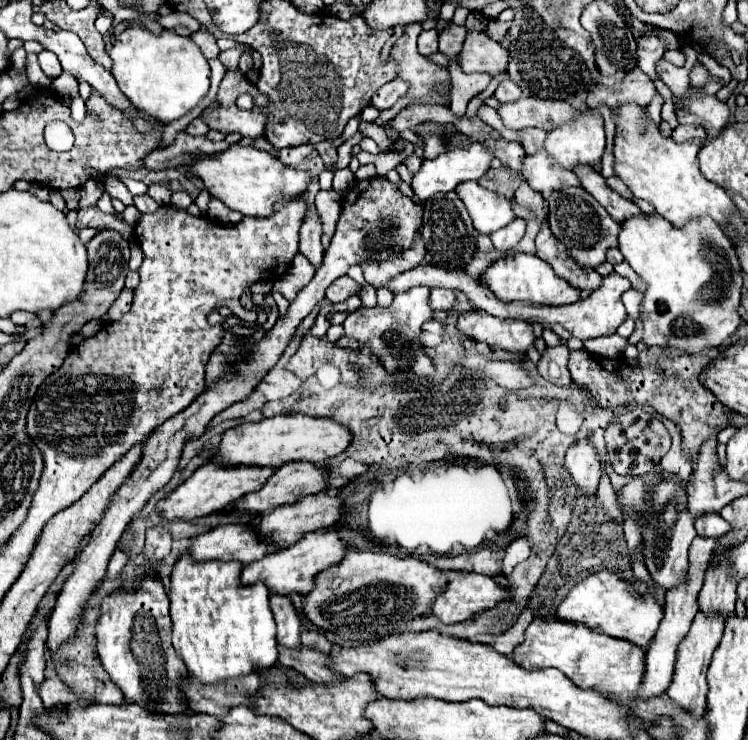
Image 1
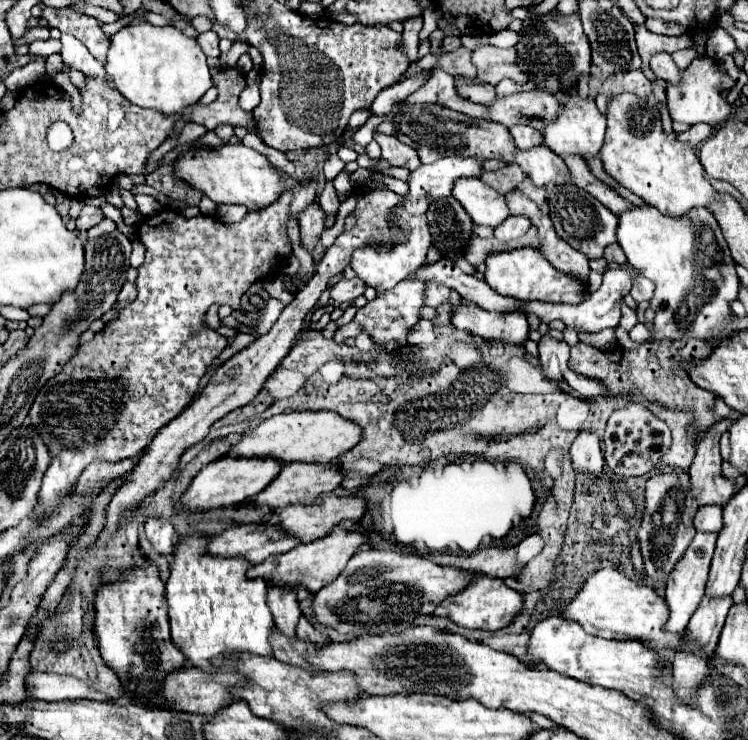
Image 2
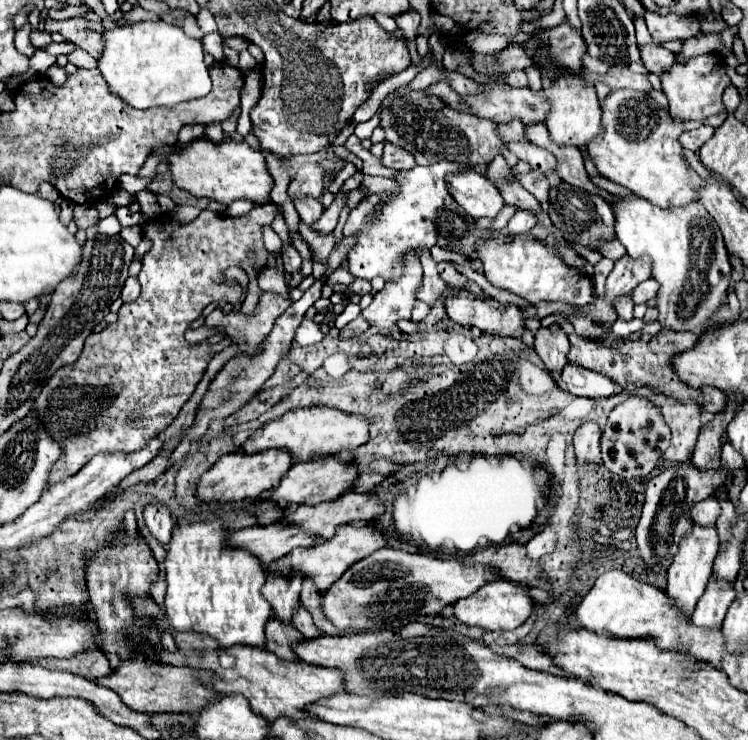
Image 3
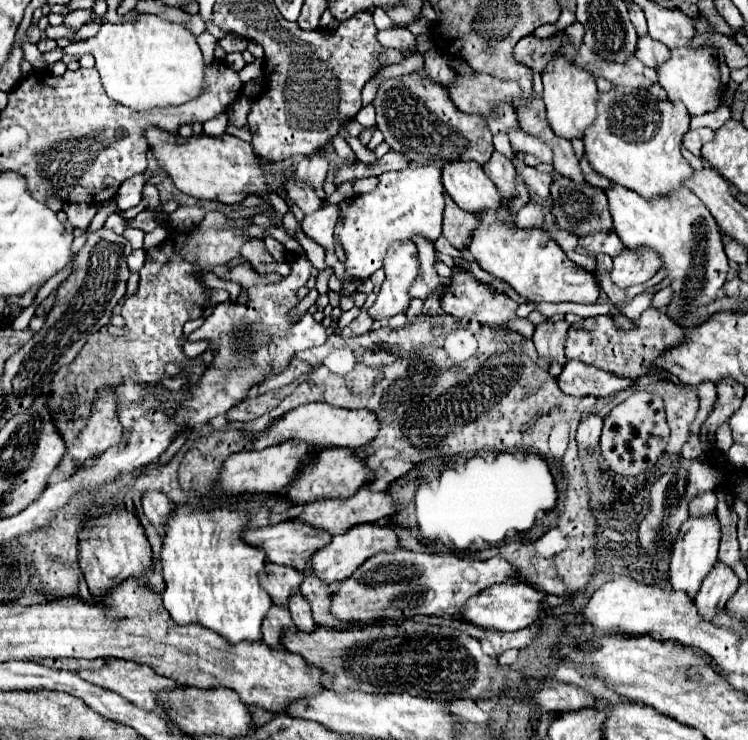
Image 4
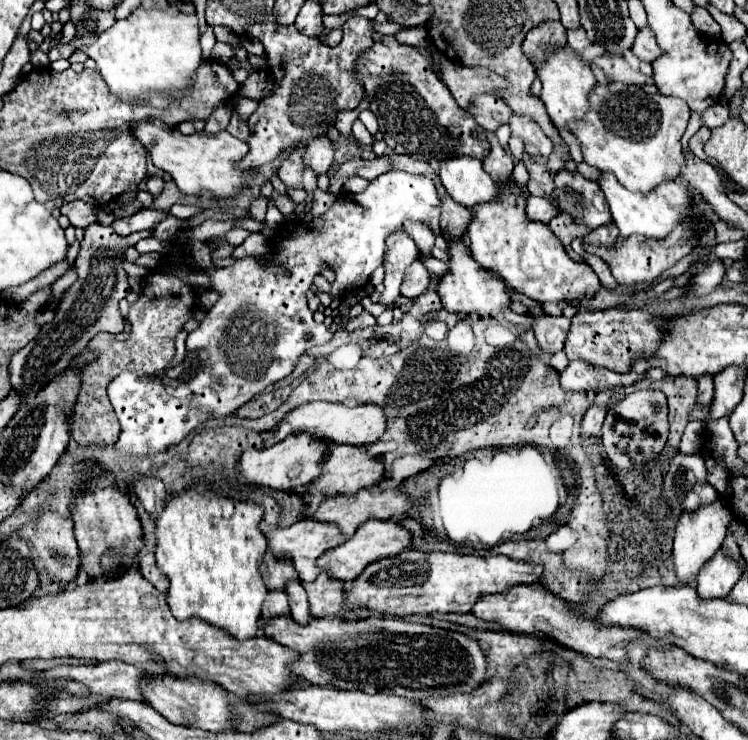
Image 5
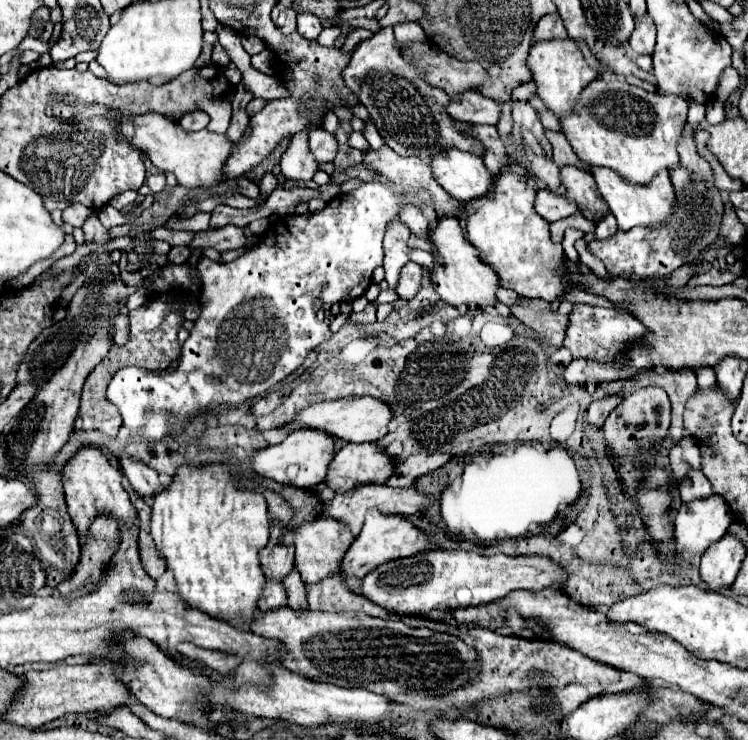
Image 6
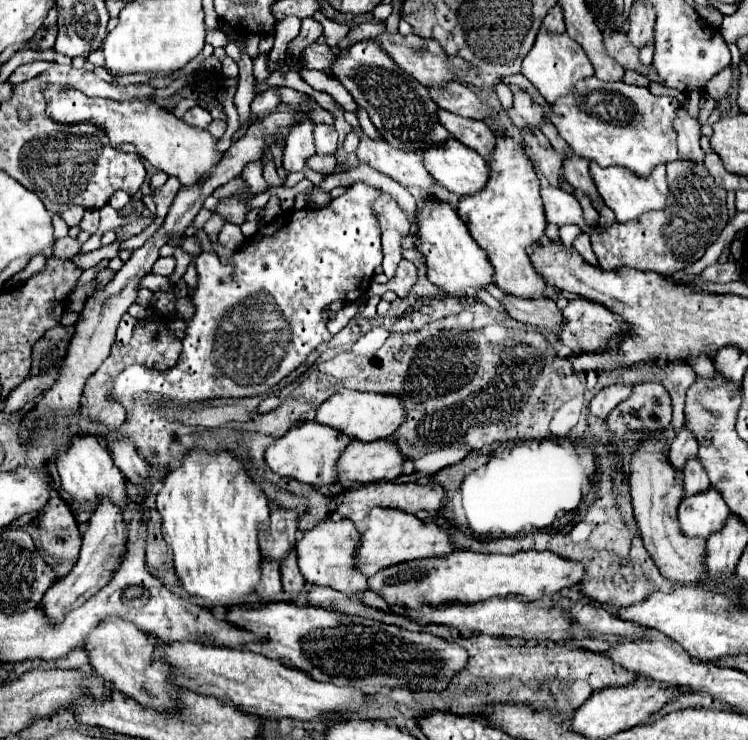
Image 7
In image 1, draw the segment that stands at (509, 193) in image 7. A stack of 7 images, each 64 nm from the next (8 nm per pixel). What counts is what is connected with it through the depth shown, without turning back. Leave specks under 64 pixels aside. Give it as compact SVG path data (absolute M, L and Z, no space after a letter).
M508 254L502 260L496 260L494 264L488 266L484 274L486 284L490 290L500 298L500 300L520 300L520 302L536 302L536 304L550 304L550 306L560 306L560 304L574 304L580 300L580 290L572 288L564 278L560 278L552 266L544 260L540 260L536 254Z

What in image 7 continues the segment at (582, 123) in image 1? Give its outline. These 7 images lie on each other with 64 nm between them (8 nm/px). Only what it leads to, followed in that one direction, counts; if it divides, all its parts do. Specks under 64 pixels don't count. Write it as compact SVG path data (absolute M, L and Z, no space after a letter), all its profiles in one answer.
M542 28L536 36L532 50L528 52L528 56L522 62L522 74L534 84L534 88L546 98L546 102L554 104L560 96L568 94L574 88L576 80L592 76L594 68L586 56L586 52L580 48L580 44L576 44L576 40L566 36L566 32L556 34L556 32L544 32L544 28Z

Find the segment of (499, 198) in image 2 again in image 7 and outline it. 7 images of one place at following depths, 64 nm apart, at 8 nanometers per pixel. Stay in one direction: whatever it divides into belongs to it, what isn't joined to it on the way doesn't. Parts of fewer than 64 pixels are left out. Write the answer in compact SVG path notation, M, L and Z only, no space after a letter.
M452 138L452 144L444 144L444 148L426 148L422 162L434 180L458 196L480 192L490 174L486 160L456 138Z

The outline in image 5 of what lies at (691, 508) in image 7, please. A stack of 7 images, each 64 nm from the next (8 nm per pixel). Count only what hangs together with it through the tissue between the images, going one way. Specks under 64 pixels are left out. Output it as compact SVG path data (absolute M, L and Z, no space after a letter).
M716 500L712 504L706 504L704 508L696 508L696 512L684 510L680 514L680 520L676 522L672 560L674 560L674 566L676 566L676 576L682 584L696 586L696 574L706 564L706 560L710 560L716 554L716 550L724 542L730 520L732 520L732 512L720 500Z

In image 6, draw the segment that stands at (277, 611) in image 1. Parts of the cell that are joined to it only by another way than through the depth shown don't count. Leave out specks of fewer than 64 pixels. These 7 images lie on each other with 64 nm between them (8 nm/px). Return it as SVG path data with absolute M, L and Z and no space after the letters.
M274 522L270 540L264 550L260 550L260 562L264 576L270 580L284 580L284 576L292 570L294 566L294 552L286 544L280 544L280 536L288 532L286 526Z

